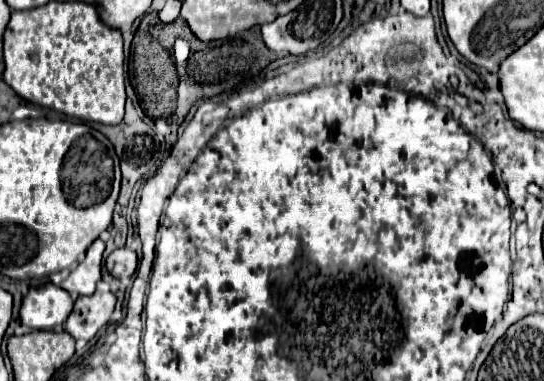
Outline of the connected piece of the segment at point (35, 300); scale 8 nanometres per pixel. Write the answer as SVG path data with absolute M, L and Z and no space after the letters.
M47 282L41 286L31 286L23 298L19 318L21 324L33 330L53 330L63 324L71 314L73 300L69 292Z

